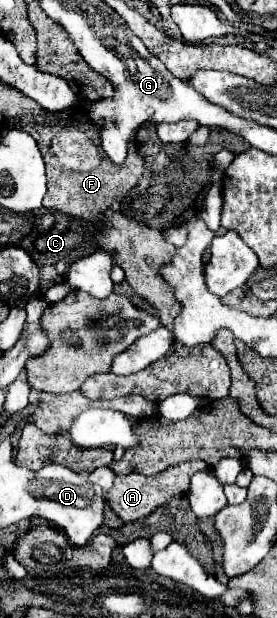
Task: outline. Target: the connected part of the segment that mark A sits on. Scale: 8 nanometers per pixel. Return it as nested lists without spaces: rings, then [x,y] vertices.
[[[194,460],[194,462],[182,462],[176,466],[170,466],[168,470],[156,474],[156,476],[142,476],[142,474],[128,474],[128,476],[116,476],[114,486],[110,488],[110,492],[106,492],[106,502],[110,504],[110,508],[124,520],[124,522],[134,522],[140,520],[144,516],[148,516],[150,512],[154,512],[158,506],[162,506],[164,502],[168,502],[172,496],[176,494],[184,494],[190,488],[190,478],[192,474],[200,472],[200,470],[208,470],[208,464],[202,460]]]

